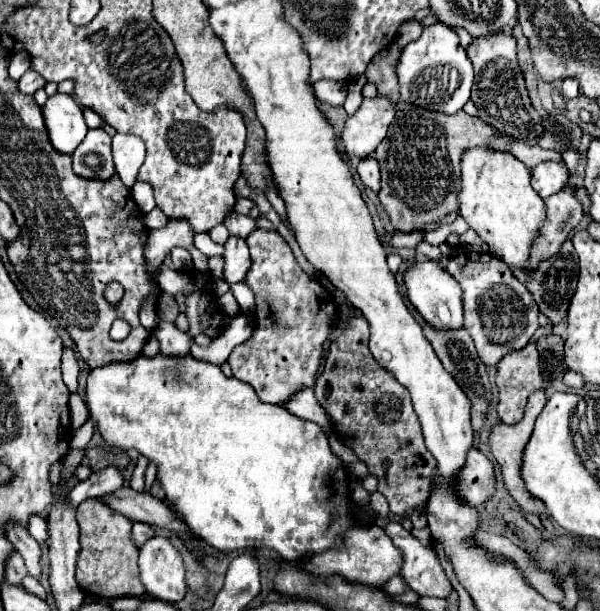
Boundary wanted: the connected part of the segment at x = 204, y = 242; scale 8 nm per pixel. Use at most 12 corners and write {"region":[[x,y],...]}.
{"region":[[208,233],[194,235],[194,247],[206,257],[224,255],[224,245]]}

